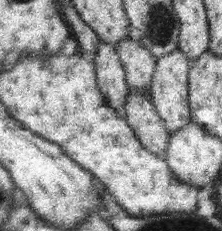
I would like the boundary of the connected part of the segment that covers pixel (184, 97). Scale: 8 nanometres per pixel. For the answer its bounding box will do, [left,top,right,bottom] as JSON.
[150,47,192,133]

